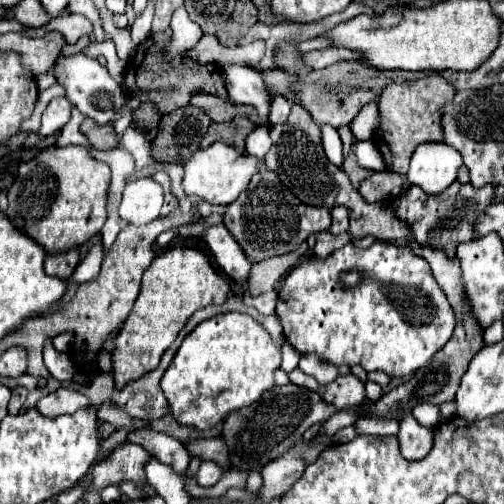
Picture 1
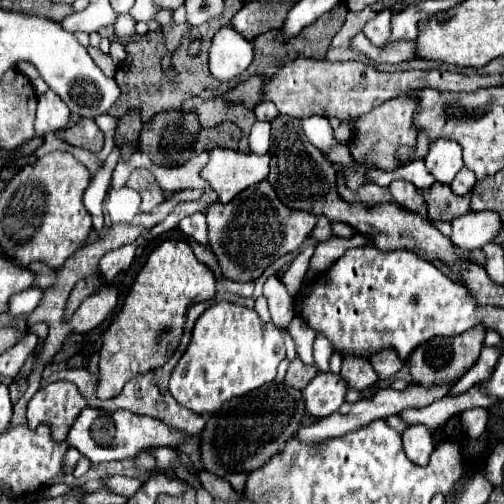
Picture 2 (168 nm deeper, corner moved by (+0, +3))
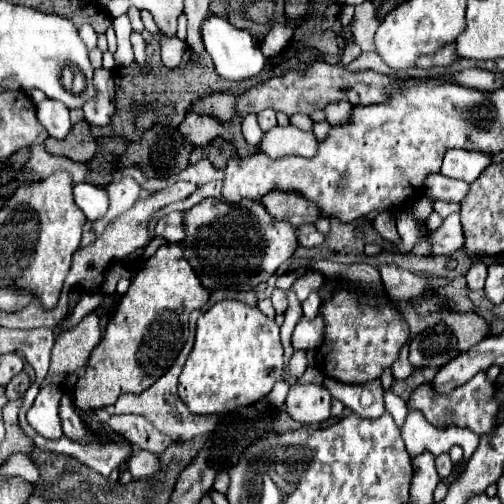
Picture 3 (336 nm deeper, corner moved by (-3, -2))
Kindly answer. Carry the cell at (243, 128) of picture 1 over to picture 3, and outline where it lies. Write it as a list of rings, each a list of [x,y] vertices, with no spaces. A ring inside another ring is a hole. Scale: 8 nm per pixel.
[[[216,138],[204,148],[194,148],[190,154],[190,164],[196,164],[200,158],[208,158],[214,168],[224,168],[230,158],[238,158],[238,156],[236,156],[236,148],[230,142]]]

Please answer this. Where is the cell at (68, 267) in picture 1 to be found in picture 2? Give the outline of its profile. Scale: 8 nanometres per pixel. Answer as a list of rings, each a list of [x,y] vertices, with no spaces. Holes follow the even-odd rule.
[[[31,263],[29,265],[29,269],[37,275],[37,287],[43,287],[43,289],[47,289],[47,287],[51,287],[51,285],[55,285],[55,281],[57,281],[57,271],[55,269],[49,269],[47,265],[43,265],[43,263]]]

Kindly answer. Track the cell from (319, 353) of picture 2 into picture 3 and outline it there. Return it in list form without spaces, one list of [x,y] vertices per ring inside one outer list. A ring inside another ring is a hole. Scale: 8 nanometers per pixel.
[[[302,316],[300,320],[298,320],[298,324],[296,324],[296,328],[294,328],[294,332],[292,332],[292,348],[294,348],[294,344],[304,344],[304,348],[306,350],[314,350],[314,348],[318,348],[320,346],[320,338],[322,338],[322,328],[324,328],[324,322],[322,322],[322,318],[318,320],[318,316],[316,318],[306,318],[306,316]]]

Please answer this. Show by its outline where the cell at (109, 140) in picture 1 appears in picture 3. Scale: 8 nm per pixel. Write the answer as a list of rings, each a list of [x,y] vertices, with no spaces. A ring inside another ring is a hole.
[[[78,122],[72,126],[70,134],[64,140],[48,138],[44,142],[44,148],[56,156],[66,156],[76,162],[88,162],[96,154],[98,144],[90,134],[88,122]]]

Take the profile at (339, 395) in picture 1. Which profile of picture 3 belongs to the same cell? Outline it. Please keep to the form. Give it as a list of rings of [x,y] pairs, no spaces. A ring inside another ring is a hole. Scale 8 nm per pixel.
[[[294,384],[286,396],[286,412],[302,424],[330,418],[330,392],[318,384]]]

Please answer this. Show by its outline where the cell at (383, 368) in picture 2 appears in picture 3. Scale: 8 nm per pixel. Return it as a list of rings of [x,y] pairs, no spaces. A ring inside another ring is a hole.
[[[404,346],[402,352],[400,352],[400,358],[392,364],[392,374],[394,374],[396,380],[406,380],[412,372],[414,370],[412,370],[412,366],[408,362],[408,346]]]

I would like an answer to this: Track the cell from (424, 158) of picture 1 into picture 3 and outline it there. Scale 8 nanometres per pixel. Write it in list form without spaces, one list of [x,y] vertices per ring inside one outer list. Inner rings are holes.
[[[448,150],[440,172],[448,178],[456,178],[472,184],[490,162],[492,162],[492,156],[484,156],[484,152]]]

